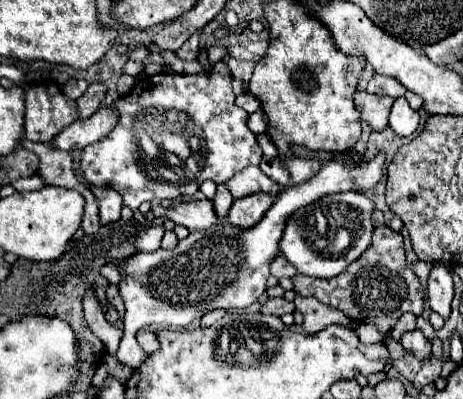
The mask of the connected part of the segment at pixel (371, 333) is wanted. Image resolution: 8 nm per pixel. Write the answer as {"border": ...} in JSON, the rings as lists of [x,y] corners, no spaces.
{"border":[[[361,323],[357,326],[356,332],[360,341],[365,344],[374,344],[383,341],[383,335],[378,331],[376,326],[372,324],[363,325],[363,323]]]}

